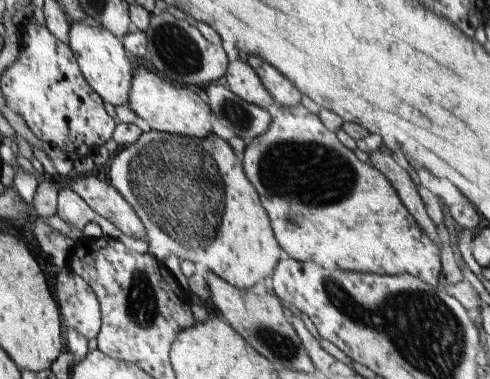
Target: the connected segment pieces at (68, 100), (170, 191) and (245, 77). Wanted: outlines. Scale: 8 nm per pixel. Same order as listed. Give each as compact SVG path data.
M35 19L20 30L19 53L2 74L1 89L8 108L22 116L39 140L58 146L74 160L76 156L93 156L94 148L113 138L116 122L108 116L102 98L87 81L76 53Z
M154 129L143 132L134 144L120 150L112 160L110 182L144 223L150 249L158 260L171 254L180 260L191 260L200 270L214 272L240 290L254 288L275 272L280 244L275 238L271 217L246 170L242 170L242 162L228 141L215 133L206 138L190 138Z
M242 60L229 62L223 82L234 95L239 95L246 102L265 109L275 104L275 98L264 86L259 74L254 74L254 68L250 68Z

